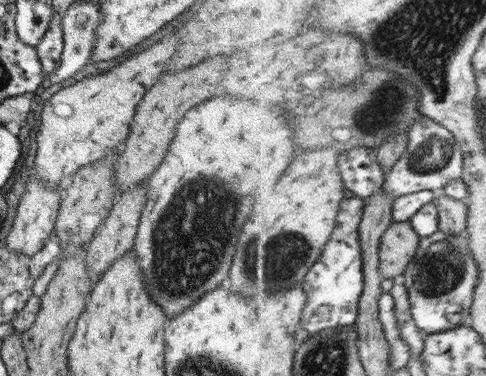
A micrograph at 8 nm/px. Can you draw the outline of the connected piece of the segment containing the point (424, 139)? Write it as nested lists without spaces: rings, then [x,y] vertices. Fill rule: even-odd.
[[[423,114],[409,130],[409,143],[406,152],[385,178],[386,193],[390,199],[398,199],[422,190],[442,191],[452,180],[464,176],[464,153],[461,144],[448,127]]]

